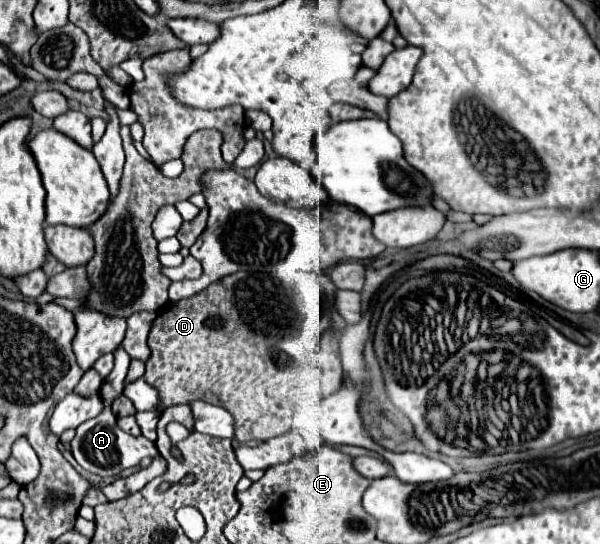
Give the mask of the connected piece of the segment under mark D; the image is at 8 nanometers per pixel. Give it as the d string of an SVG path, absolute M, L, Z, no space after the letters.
M236 272L226 276L220 282L214 282L208 286L202 294L196 294L188 300L170 302L164 310L160 310L158 318L152 324L148 346L152 350L150 360L146 362L146 382L152 384L160 392L160 402L164 408L174 404L190 404L194 400L202 400L208 404L216 404L226 408L234 420L236 420L236 440L248 442L248 440L268 440L282 436L290 430L302 430L308 432L310 438L318 438L318 446L310 452L304 452L300 456L312 456L322 444L330 446L362 446L366 450L372 450L380 456L384 456L392 468L394 474L408 484L422 484L422 482L438 482L448 480L454 472L448 464L428 458L424 454L416 452L392 452L380 446L372 440L370 432L364 428L362 416L360 416L360 398L362 398L362 384L364 378L370 378L370 372L366 368L364 360L364 344L368 340L368 326L356 324L354 326L354 342L342 342L342 364L350 366L346 370L358 370L354 376L356 380L348 380L340 392L334 394L334 378L342 378L342 366L334 370L334 348L306 348L304 344L292 344L294 338L300 336L302 320L296 314L296 308L292 304L290 294L284 290L282 282L278 278L272 278L266 272Z

